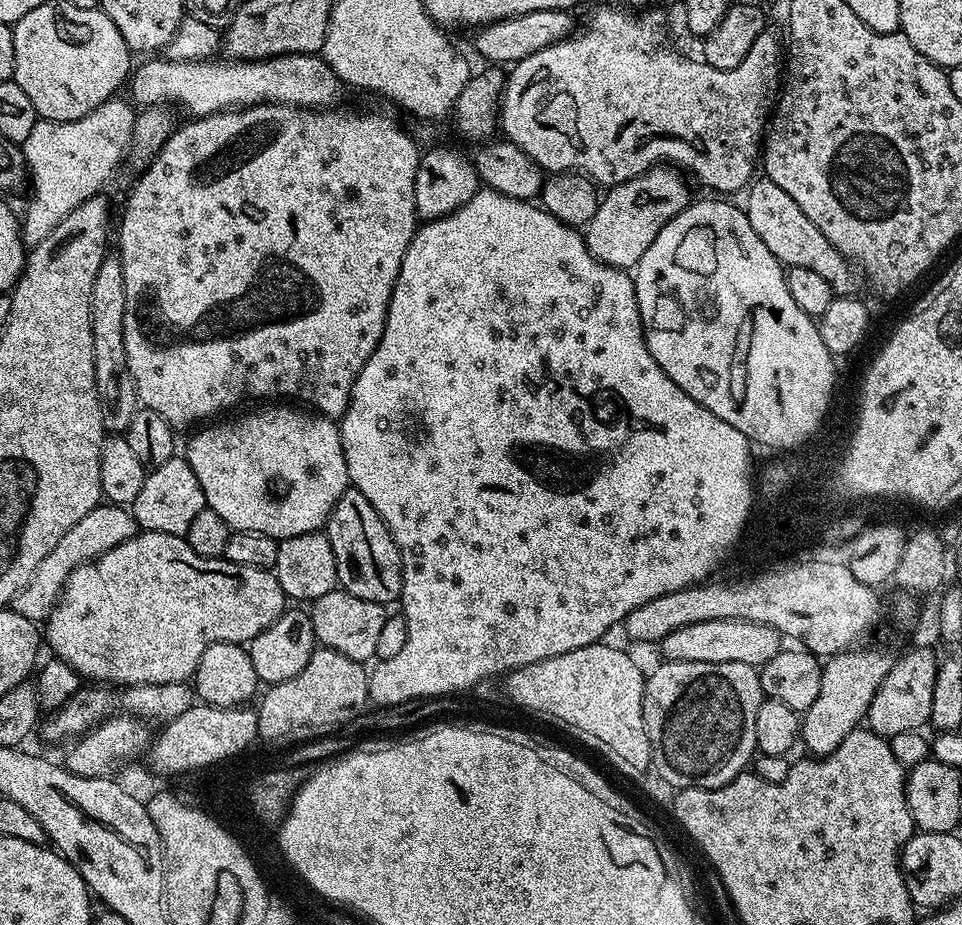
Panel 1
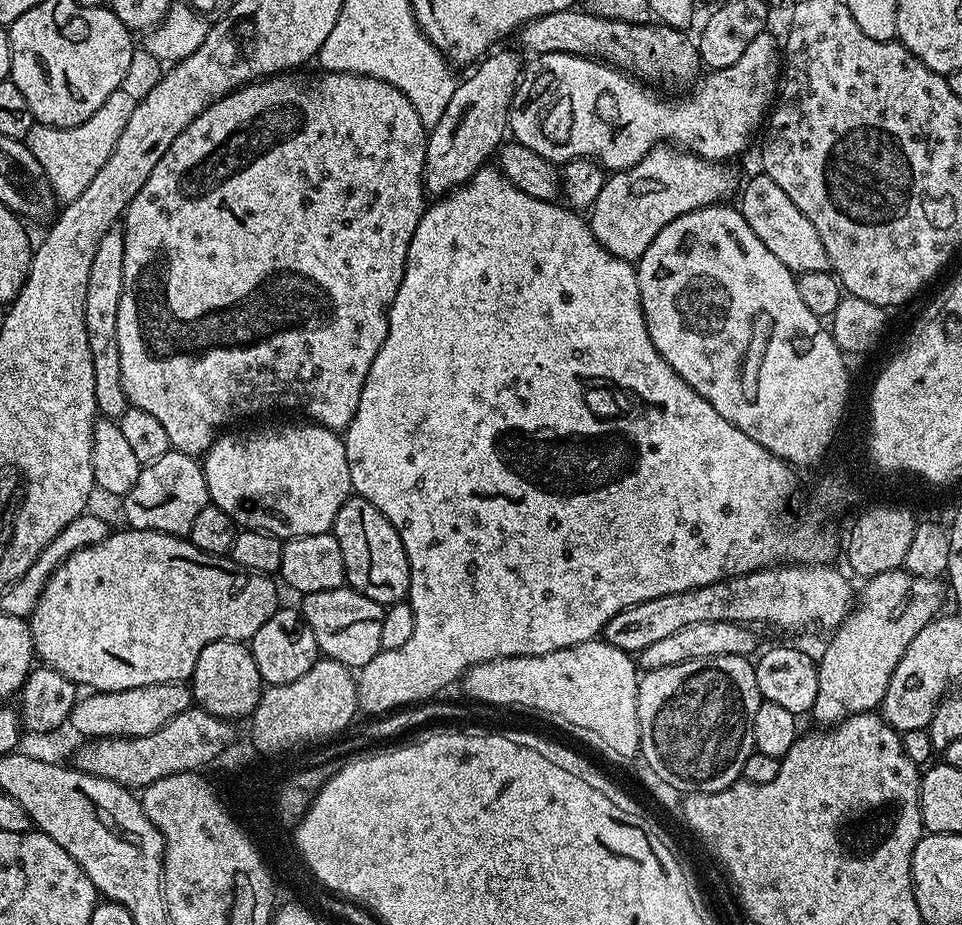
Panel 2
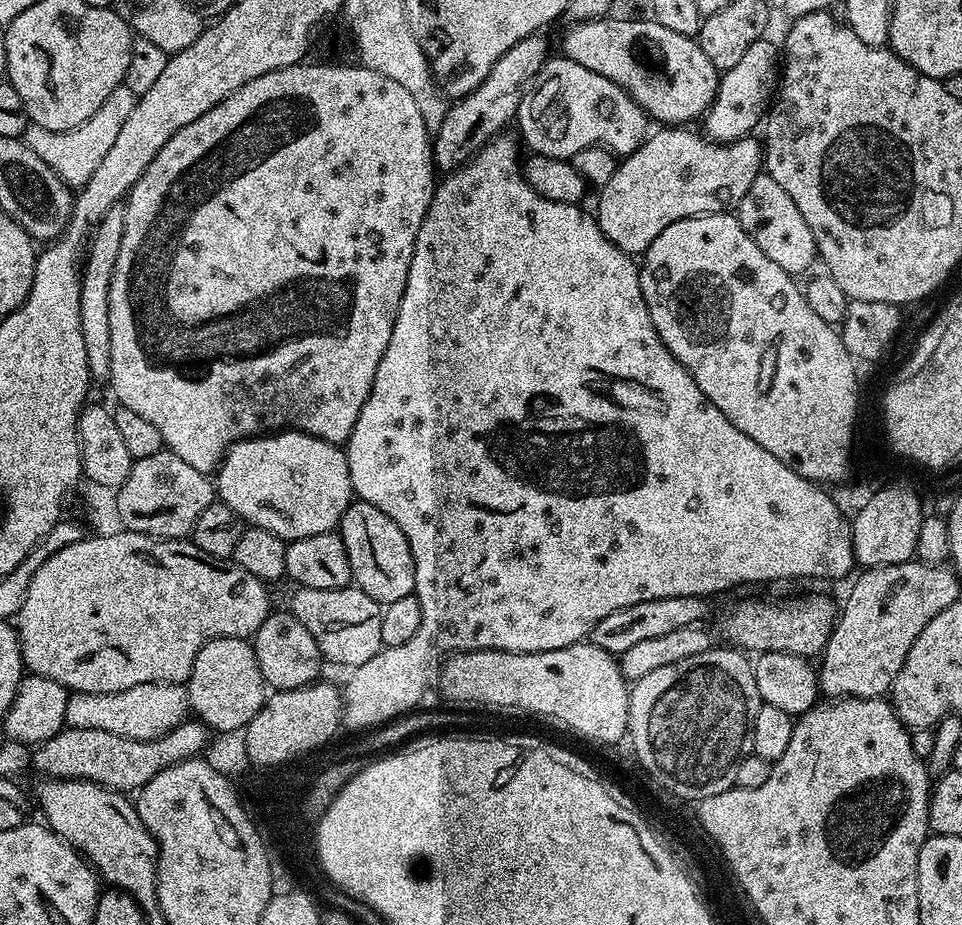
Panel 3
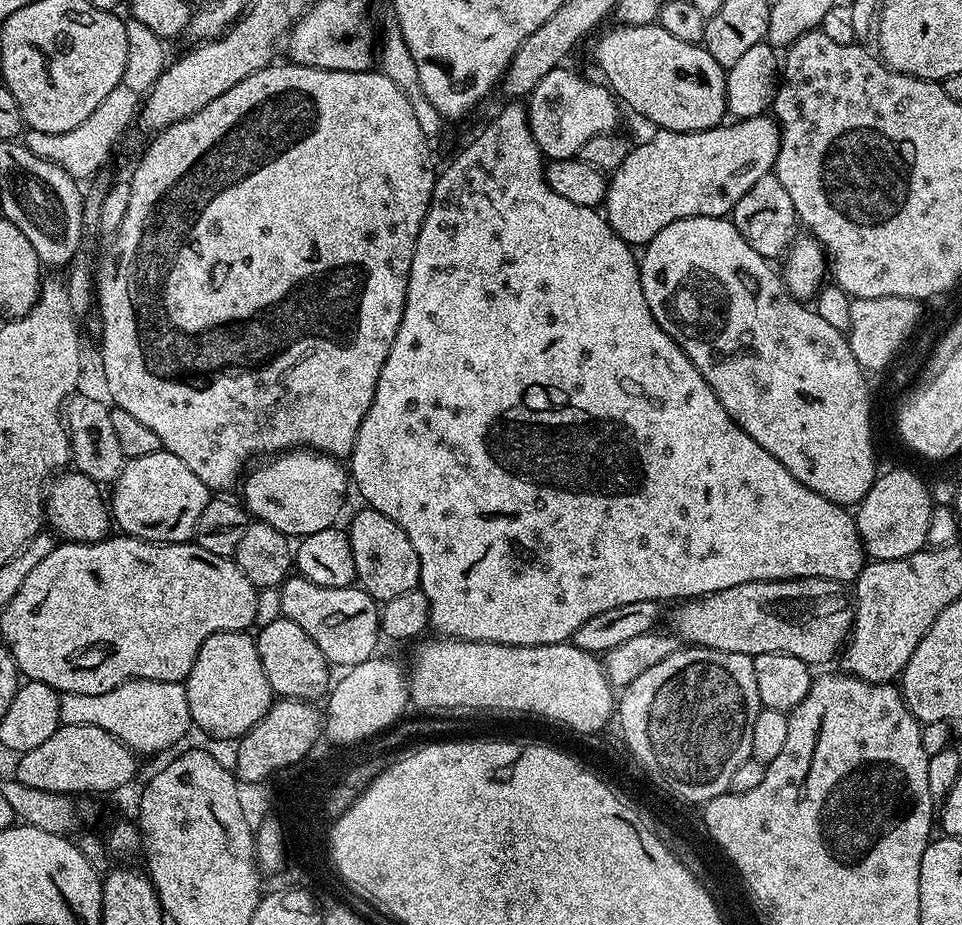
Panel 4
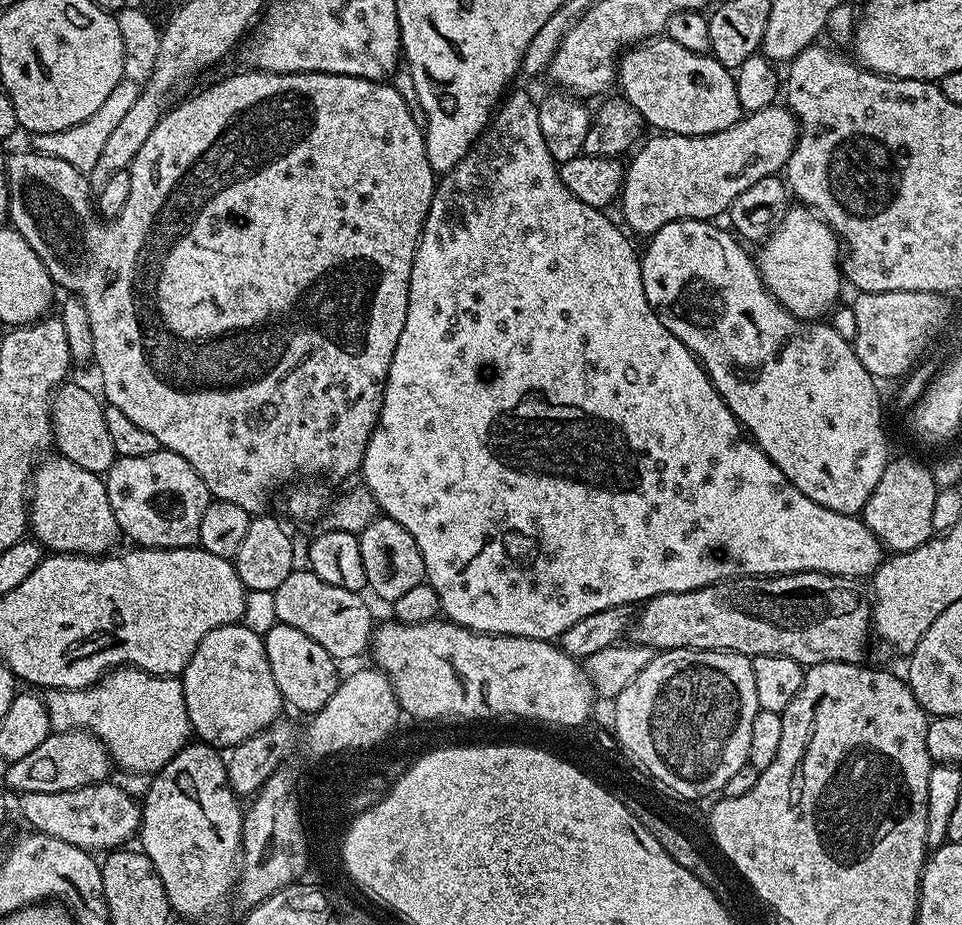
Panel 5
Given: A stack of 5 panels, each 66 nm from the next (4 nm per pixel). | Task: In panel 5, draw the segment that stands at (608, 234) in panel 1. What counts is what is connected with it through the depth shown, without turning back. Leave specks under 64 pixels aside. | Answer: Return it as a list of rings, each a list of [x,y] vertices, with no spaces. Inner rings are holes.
[[[779,103],[771,104],[769,108],[758,108],[747,113],[737,124],[718,134],[706,134],[705,136],[652,134],[652,137],[649,135],[635,149],[634,155],[631,157],[633,160],[627,161],[626,164],[624,184],[620,187],[618,197],[620,212],[624,215],[625,220],[623,223],[633,233],[635,233],[634,231],[641,232],[644,238],[648,238],[659,228],[675,220],[712,222],[723,217],[734,202],[734,198],[738,198],[738,194],[742,194],[742,190],[754,186],[754,182],[758,182],[758,178],[777,175],[787,165],[790,154],[796,145],[797,135],[796,117],[788,111],[787,107],[781,106]]]

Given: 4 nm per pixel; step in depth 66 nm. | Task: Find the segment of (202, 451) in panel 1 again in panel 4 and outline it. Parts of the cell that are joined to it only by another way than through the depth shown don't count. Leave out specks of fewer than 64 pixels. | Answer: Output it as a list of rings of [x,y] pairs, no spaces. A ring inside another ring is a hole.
[[[289,450],[265,460],[268,461],[253,472],[251,469],[242,480],[242,504],[249,517],[274,526],[289,538],[318,534],[318,530],[326,530],[339,521],[336,519],[344,508],[344,495],[348,488],[350,492],[350,476],[337,457],[311,450]]]

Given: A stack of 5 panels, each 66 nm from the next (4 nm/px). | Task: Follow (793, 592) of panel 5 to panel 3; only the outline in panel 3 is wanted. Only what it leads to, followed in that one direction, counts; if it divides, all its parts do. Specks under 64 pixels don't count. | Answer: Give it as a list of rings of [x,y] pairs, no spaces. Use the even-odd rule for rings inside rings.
[[[816,592],[789,600],[744,600],[724,616],[725,641],[748,654],[785,652],[816,658],[823,653],[837,615],[837,601]]]

